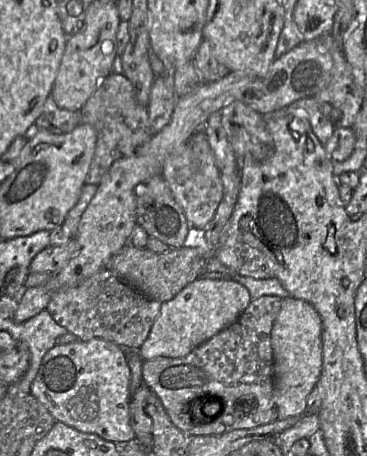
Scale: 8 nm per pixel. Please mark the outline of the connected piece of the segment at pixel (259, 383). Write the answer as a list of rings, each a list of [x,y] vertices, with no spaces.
[[[278,296],[258,297],[251,300],[235,323],[196,347],[188,355],[144,360],[143,383],[157,395],[173,425],[186,436],[219,435],[232,430],[255,428],[278,419],[273,398],[271,331],[282,301]]]

